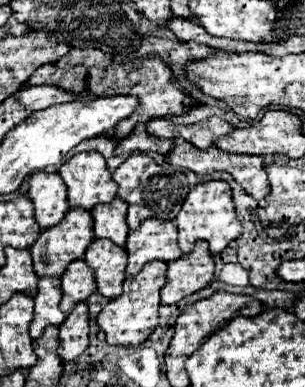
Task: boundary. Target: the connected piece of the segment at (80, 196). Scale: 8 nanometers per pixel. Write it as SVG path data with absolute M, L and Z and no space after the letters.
M78 153L60 167L60 177L68 187L70 207L90 211L98 203L108 203L116 197L118 185L98 153Z

